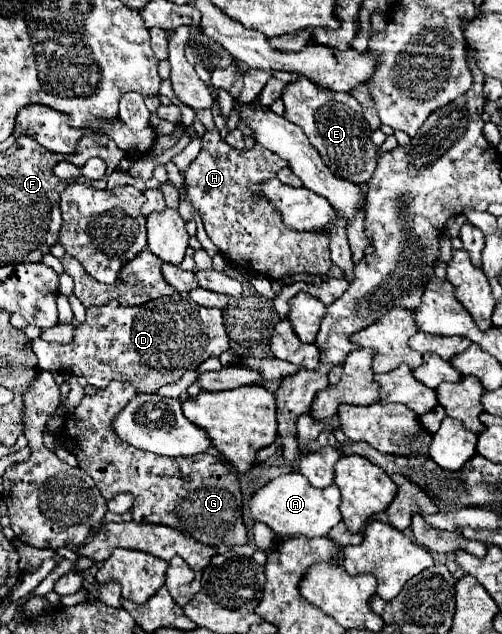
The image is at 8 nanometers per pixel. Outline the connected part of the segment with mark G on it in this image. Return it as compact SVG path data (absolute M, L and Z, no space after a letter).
M113 381L95 395L85 395L81 403L63 417L63 425L55 437L77 457L79 467L97 483L105 499L113 499L119 493L133 495L135 501L131 513L135 523L161 523L211 547L221 543L245 545L247 527L241 517L243 493L229 463L219 461L211 453L193 457L161 457L139 451L129 443L123 443L113 431L113 419L137 395L139 391L135 385L125 381Z

